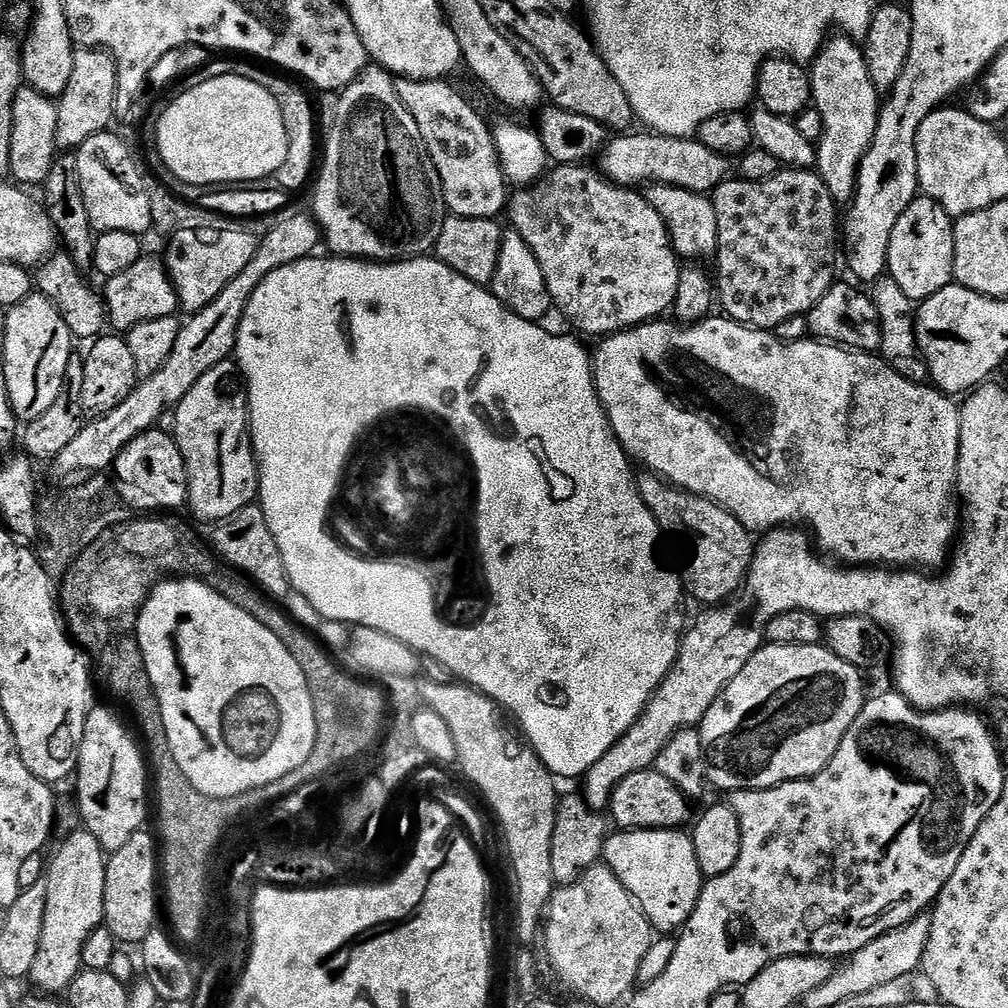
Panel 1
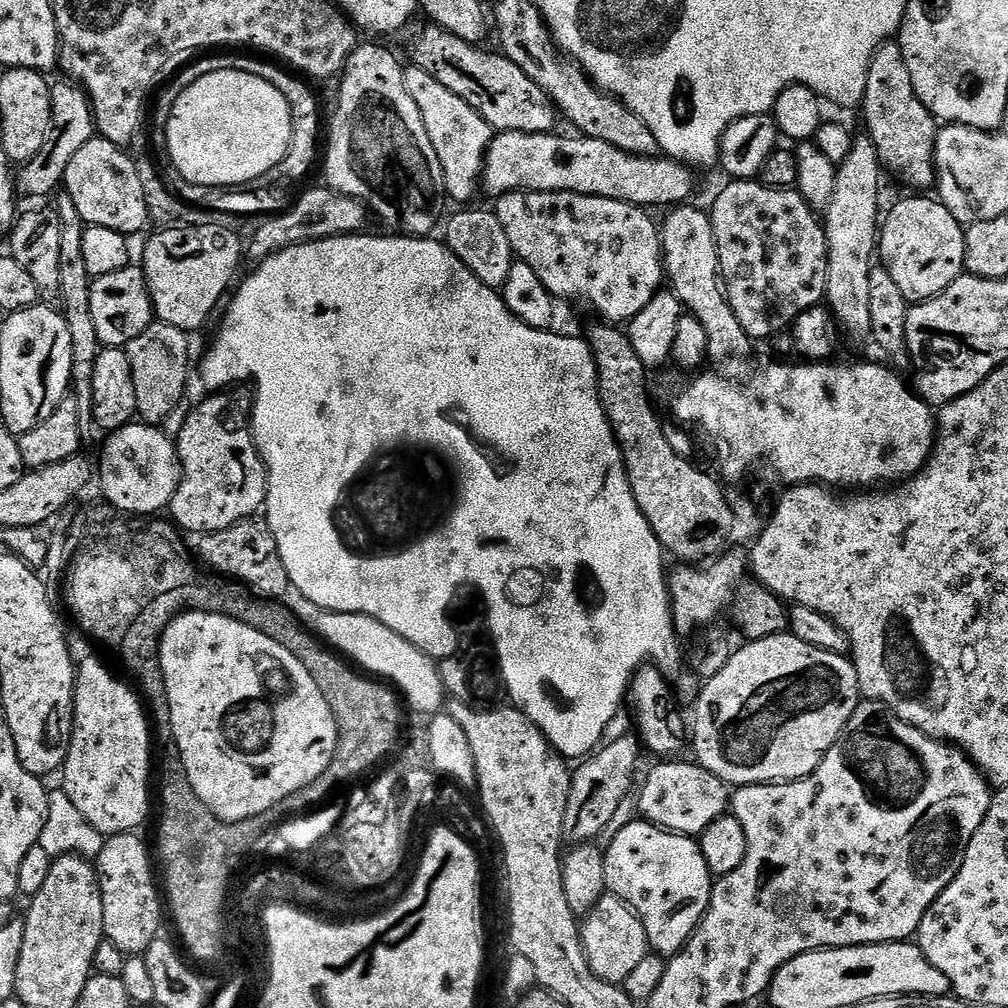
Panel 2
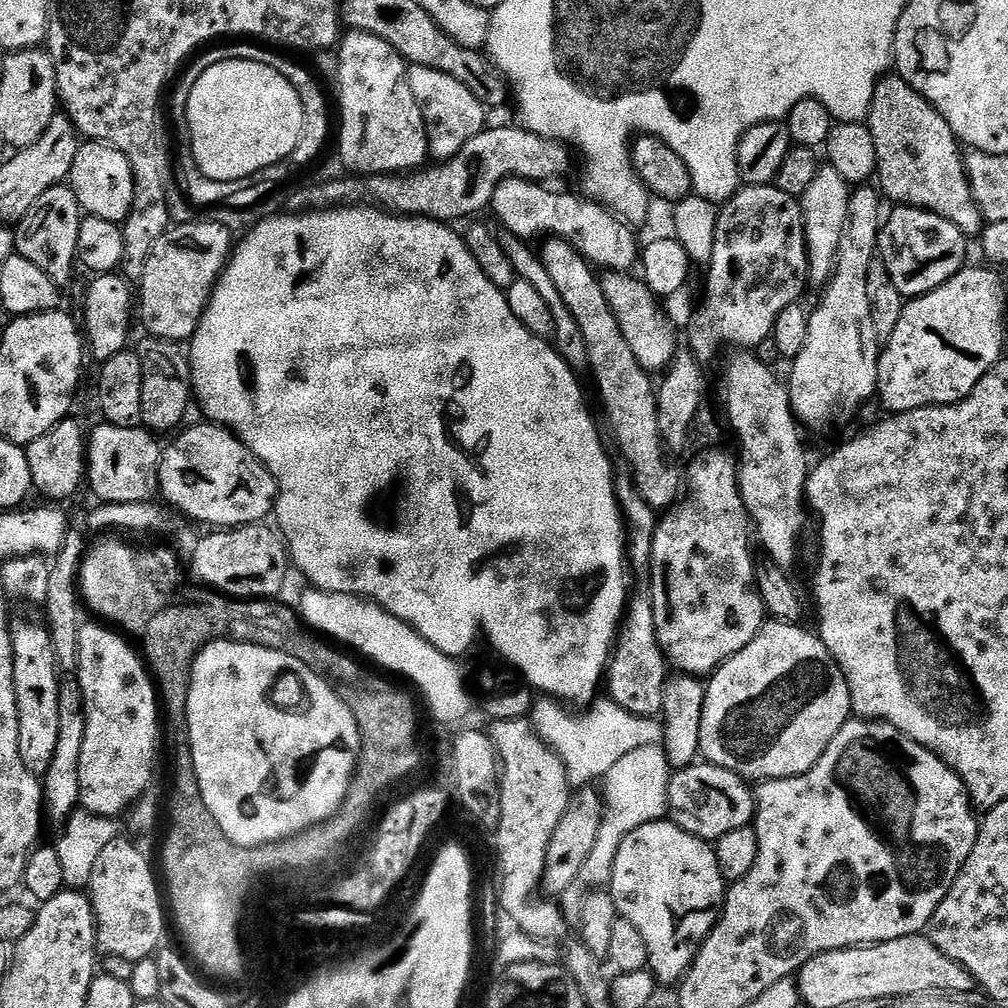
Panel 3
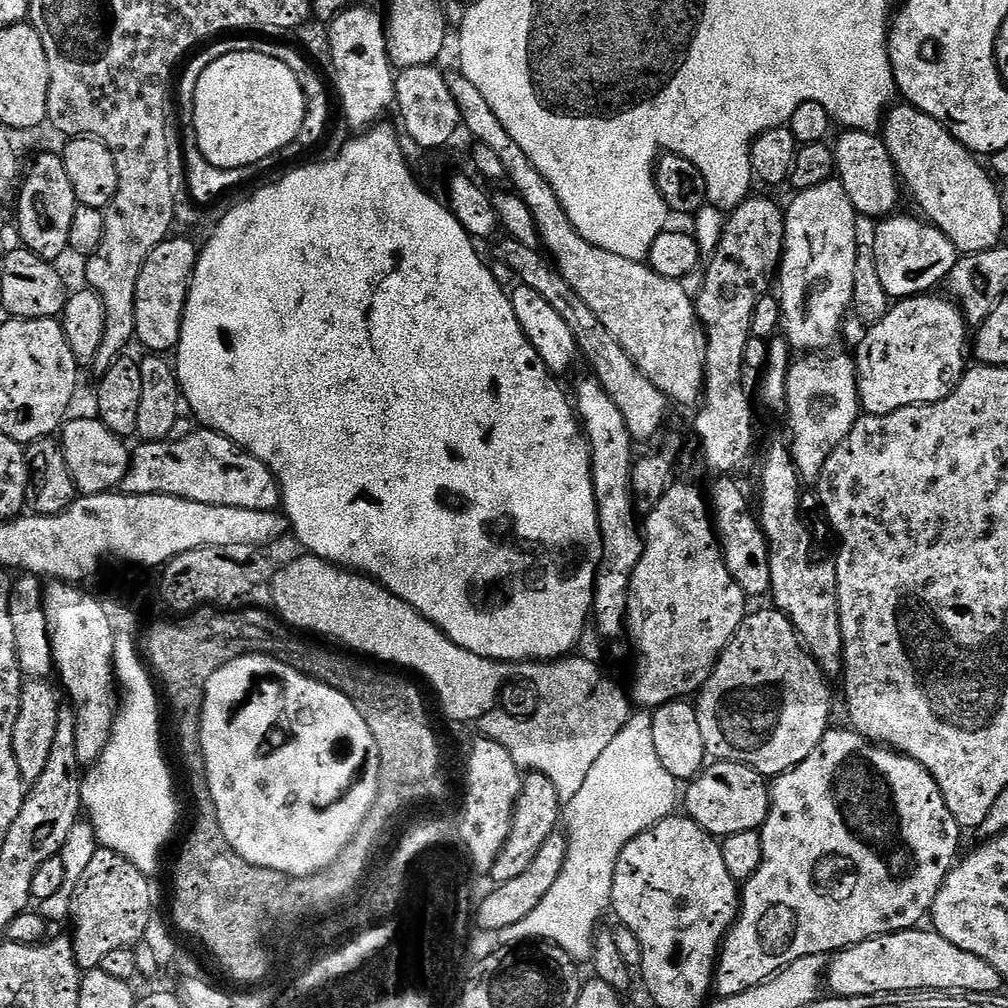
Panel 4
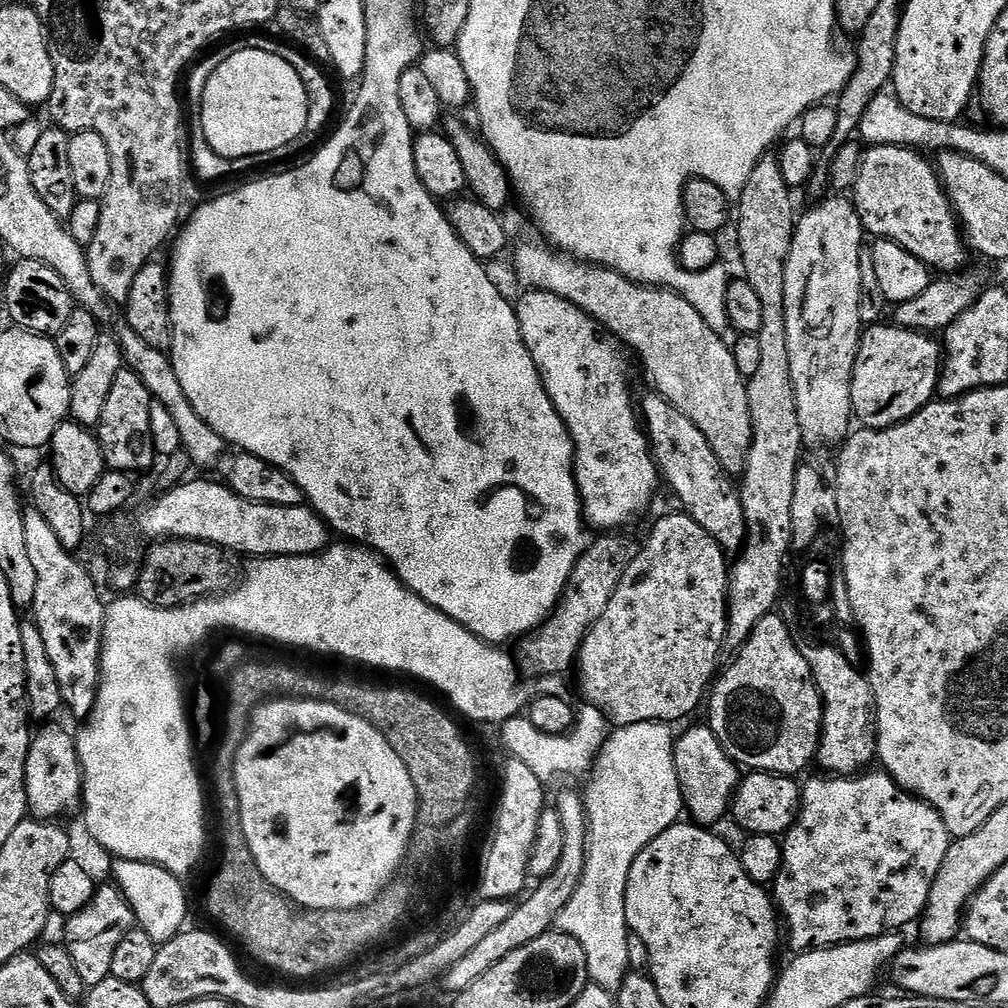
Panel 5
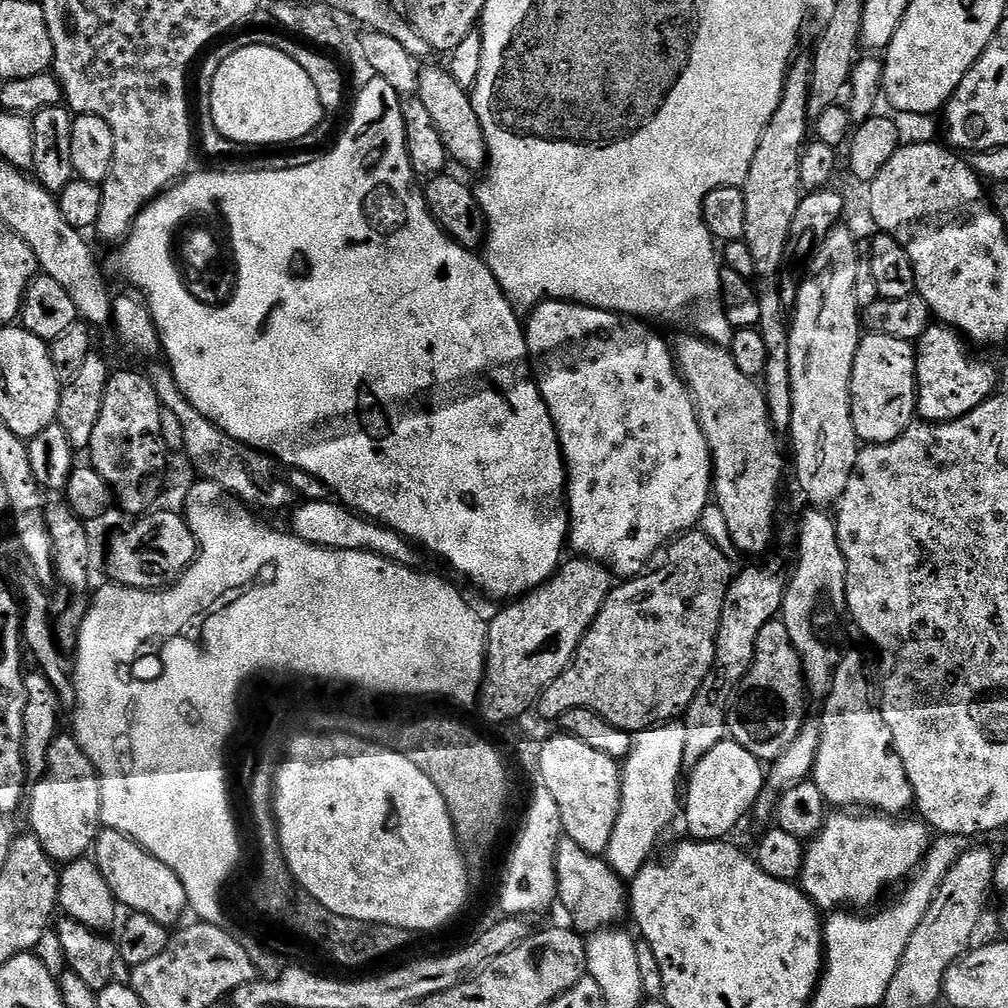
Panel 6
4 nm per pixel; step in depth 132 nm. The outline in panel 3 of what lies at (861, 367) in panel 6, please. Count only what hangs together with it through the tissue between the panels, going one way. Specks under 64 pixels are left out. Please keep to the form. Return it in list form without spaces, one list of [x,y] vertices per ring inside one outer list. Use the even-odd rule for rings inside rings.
[[[965,266],[941,288],[905,303],[898,318],[898,326],[894,326],[890,338],[883,341],[884,352],[882,348],[876,362],[876,396],[884,403],[885,413],[909,412],[938,404],[957,404],[968,397],[976,383],[1000,363],[1005,355],[1004,284],[996,273],[999,271],[983,267]]]

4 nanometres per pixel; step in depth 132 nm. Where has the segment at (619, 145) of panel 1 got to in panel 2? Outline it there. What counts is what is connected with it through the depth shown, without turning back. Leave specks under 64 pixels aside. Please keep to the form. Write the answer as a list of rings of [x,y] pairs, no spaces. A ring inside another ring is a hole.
[[[496,132],[484,155],[482,173],[483,195],[499,198],[506,192],[573,192],[598,198],[614,198],[618,202],[636,204],[651,209],[651,204],[680,204],[687,201],[694,190],[695,173],[685,164],[669,156],[635,156],[610,146],[610,142],[598,142],[598,138],[571,134],[556,136],[551,132]]]

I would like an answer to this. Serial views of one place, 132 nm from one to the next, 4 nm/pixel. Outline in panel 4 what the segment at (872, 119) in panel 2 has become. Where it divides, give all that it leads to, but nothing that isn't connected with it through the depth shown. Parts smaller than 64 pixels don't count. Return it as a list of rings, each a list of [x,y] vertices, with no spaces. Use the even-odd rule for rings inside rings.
[[[907,102],[898,104],[889,107],[883,117],[882,139],[907,195],[909,192],[910,195],[916,196],[916,204],[925,212],[923,215],[927,223],[942,234],[946,234],[946,238],[950,238],[957,253],[964,256],[977,256],[980,252],[989,252],[992,248],[1001,247],[1006,206],[1000,197],[1001,189],[996,188],[997,181],[990,175],[989,169],[985,165],[984,169],[980,165],[983,163],[934,118],[922,114]]]

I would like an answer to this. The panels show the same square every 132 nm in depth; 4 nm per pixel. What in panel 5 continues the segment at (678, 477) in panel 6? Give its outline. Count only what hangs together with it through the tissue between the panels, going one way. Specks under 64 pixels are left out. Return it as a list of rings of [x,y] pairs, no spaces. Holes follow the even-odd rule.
[[[528,290],[523,293],[525,296],[521,298],[519,301],[518,299],[515,301],[514,307],[516,309],[516,317],[518,318],[518,322],[520,323],[520,329],[522,330],[522,338],[524,339],[524,344],[530,350],[530,354],[534,358],[534,366],[538,371],[540,371],[540,377],[542,378],[542,382],[544,383],[545,390],[548,391],[548,397],[552,399],[554,402],[554,406],[558,410],[558,414],[562,419],[564,419],[564,425],[568,427],[568,433],[570,434],[570,438],[572,439],[572,445],[574,446],[574,450],[576,451],[576,488],[580,491],[580,502],[582,505],[582,511],[584,514],[584,519],[587,521],[589,525],[592,524],[596,528],[596,530],[620,530],[623,529],[625,526],[628,526],[628,523],[631,522],[635,516],[640,516],[643,514],[644,511],[647,510],[648,507],[652,504],[652,499],[656,496],[656,491],[659,490],[660,486],[662,488],[662,475],[660,472],[660,468],[656,465],[656,459],[652,457],[652,445],[648,443],[648,433],[644,431],[642,427],[642,420],[641,417],[638,415],[638,408],[637,405],[634,403],[634,396],[632,400],[632,388],[628,385],[628,364],[624,361],[624,356],[622,353],[619,352],[621,349],[618,347],[617,341],[613,339],[611,335],[604,334],[604,337],[600,340],[600,335],[602,335],[602,329],[599,324],[596,323],[595,320],[592,319],[591,316],[587,316],[581,308],[578,306],[574,306],[572,303],[569,302],[566,298],[558,298],[558,294],[554,294],[553,292],[542,292],[539,290]]]

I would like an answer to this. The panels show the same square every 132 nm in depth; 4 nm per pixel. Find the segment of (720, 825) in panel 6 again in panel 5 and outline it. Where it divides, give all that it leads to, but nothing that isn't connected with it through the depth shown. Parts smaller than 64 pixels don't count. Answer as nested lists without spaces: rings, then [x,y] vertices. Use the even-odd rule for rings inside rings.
[[[706,724],[688,729],[681,737],[675,739],[675,772],[678,774],[680,790],[684,796],[685,809],[695,823],[703,828],[713,827],[723,815],[731,809],[732,798],[742,774],[739,765],[726,754],[718,742],[712,728]]]

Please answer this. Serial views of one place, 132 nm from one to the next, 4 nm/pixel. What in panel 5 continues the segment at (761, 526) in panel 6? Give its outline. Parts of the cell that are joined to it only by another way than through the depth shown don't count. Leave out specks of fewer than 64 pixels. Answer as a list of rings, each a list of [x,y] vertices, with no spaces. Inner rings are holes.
[[[532,230],[516,248],[516,276],[525,284],[525,289],[553,292],[558,294],[558,298],[566,298],[574,306],[581,308],[587,316],[591,316],[601,329],[611,333],[621,345],[629,344],[640,355],[640,360],[652,379],[651,387],[678,410],[682,410],[682,414],[686,414],[686,418],[690,418],[690,422],[694,422],[694,426],[698,426],[698,430],[706,434],[706,442],[710,442],[724,469],[730,474],[743,473],[744,463],[752,446],[748,380],[734,363],[729,341],[710,330],[702,314],[698,314],[698,310],[694,310],[694,306],[690,306],[686,298],[669,288],[641,286],[614,270],[577,260],[575,256],[553,248],[536,230]]]

